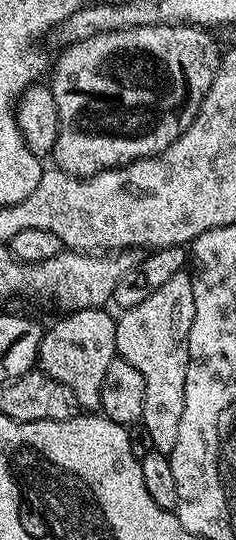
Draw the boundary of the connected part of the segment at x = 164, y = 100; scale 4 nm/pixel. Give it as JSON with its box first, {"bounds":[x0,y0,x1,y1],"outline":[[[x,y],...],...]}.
{"bounds":[16,25,220,177],"outline":[[[145,25],[92,35],[92,39],[76,41],[72,45],[65,46],[60,52],[62,54],[59,55],[58,62],[55,65],[53,62],[52,65],[54,82],[50,85],[51,90],[48,86],[42,85],[43,83],[35,83],[29,89],[25,89],[16,102],[18,126],[28,147],[40,159],[46,159],[46,156],[54,149],[53,164],[64,172],[71,173],[73,177],[91,177],[105,169],[118,169],[121,165],[163,153],[173,141],[180,139],[180,135],[193,123],[194,116],[198,114],[198,108],[202,106],[202,100],[206,98],[208,87],[212,87],[212,79],[216,79],[220,48],[218,49],[217,43],[206,33],[209,32],[197,25]]]}

